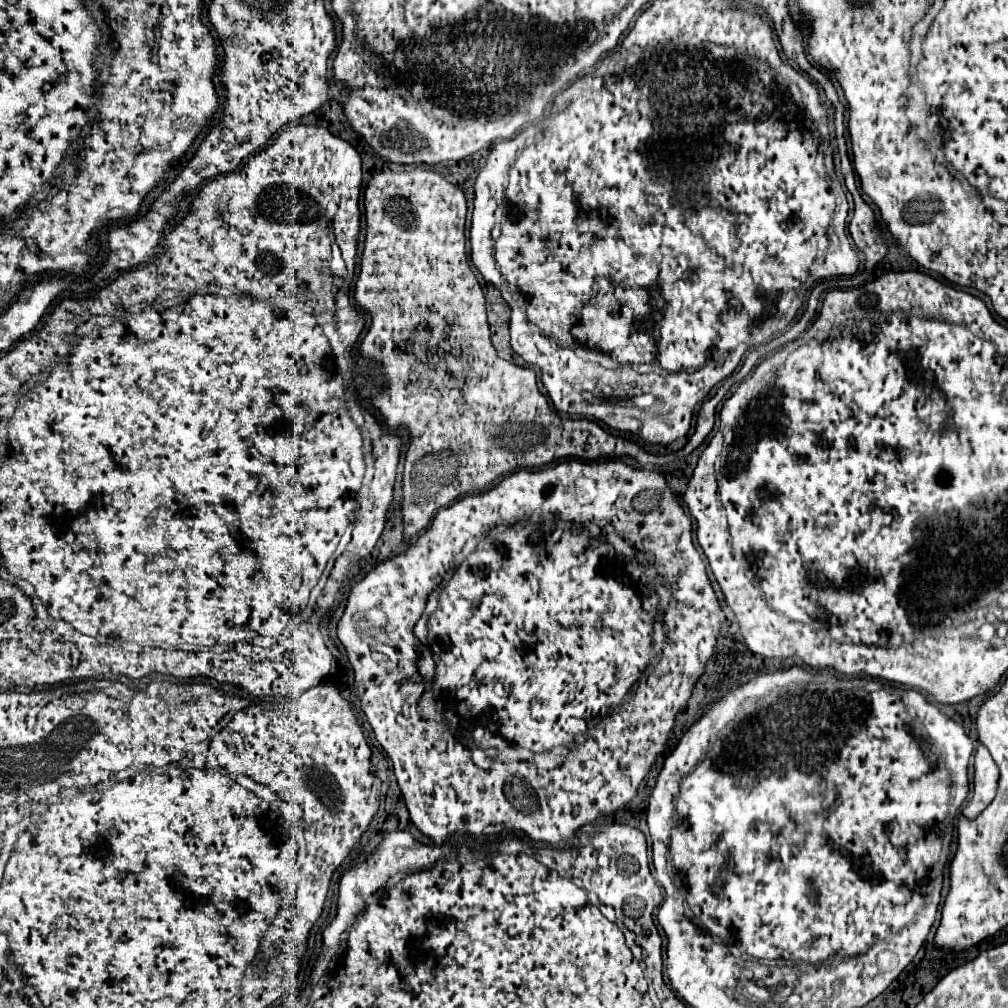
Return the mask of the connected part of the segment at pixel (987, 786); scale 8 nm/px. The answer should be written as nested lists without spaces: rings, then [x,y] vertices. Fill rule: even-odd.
[[[978,745],[978,751],[974,755],[974,793],[962,809],[964,817],[974,819],[974,815],[980,815],[980,811],[992,803],[998,787],[998,775],[1000,771],[988,749],[984,745]]]

